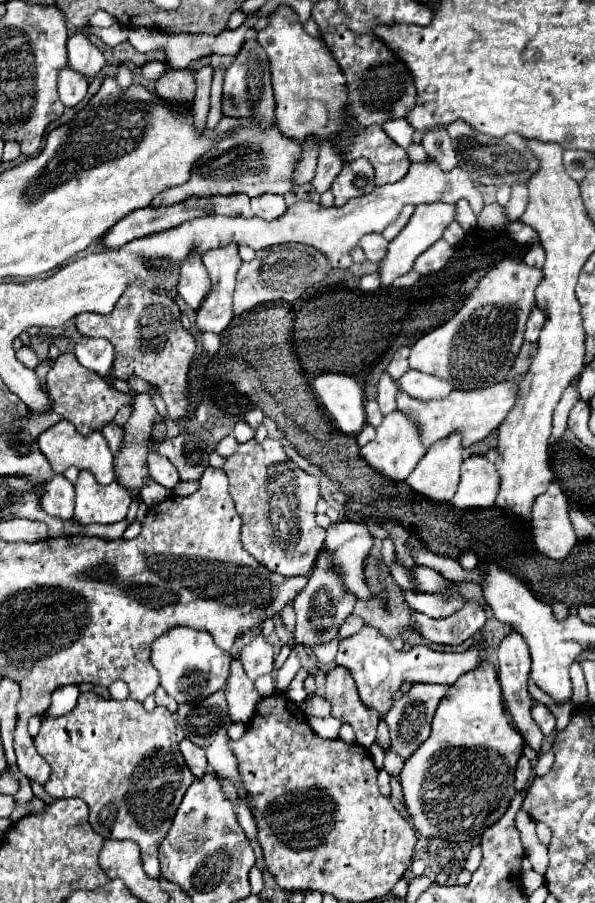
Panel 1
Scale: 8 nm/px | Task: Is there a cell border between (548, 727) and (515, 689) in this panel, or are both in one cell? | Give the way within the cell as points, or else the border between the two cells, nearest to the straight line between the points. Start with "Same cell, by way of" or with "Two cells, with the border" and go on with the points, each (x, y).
Two cells, with the border (533, 700), (533, 708), (531, 709), (531, 715), (534, 719), (534, 722), (540, 727), (540, 730), (544, 733), (545, 737)

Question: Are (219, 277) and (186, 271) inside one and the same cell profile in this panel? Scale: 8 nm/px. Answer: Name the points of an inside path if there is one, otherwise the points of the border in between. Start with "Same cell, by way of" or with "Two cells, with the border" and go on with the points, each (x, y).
Two cells, with the border (195, 311), (200, 307), (201, 301), (204, 300), (206, 294), (209, 292), (210, 289), (209, 278), (206, 269), (203, 267), (201, 257)

